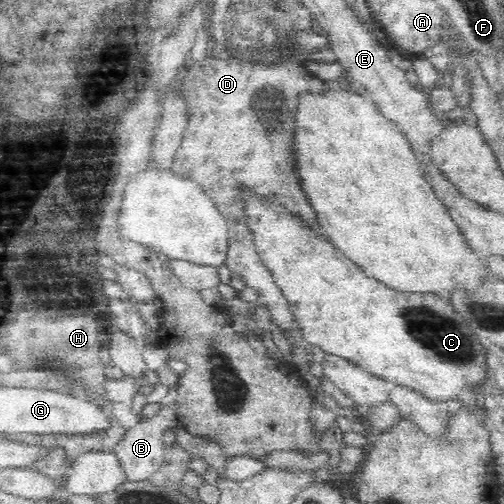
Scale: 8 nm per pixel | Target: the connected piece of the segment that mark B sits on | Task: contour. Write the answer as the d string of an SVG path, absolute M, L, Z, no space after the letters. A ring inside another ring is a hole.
M176 402L161 406L156 416L138 421L134 426L125 429L125 434L113 448L114 456L120 460L121 468L126 472L126 478L132 481L150 479L163 466L163 456L166 452L162 436L168 427L178 426Z

